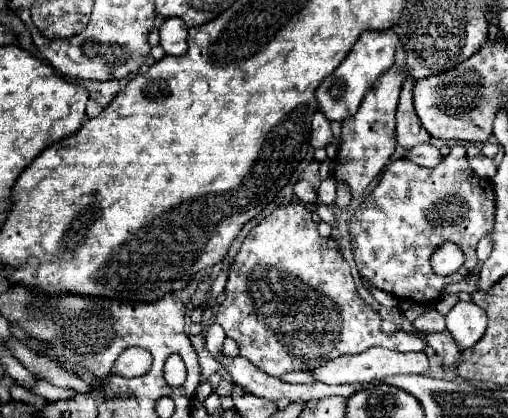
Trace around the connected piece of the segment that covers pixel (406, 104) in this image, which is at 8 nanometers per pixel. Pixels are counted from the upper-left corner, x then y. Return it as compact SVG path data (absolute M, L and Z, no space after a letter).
M408 77L400 91L398 111L396 111L396 139L398 143L408 151L420 143L430 143L428 131L420 127L420 119L416 119L414 107L412 107L412 83L414 79Z

